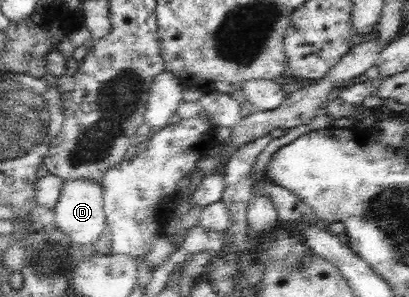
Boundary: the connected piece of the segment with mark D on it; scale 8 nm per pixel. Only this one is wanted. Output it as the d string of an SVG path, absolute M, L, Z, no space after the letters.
M74 180L64 183L60 199L54 209L58 228L65 232L77 246L93 245L106 231L107 218L104 212L102 186L89 180Z

